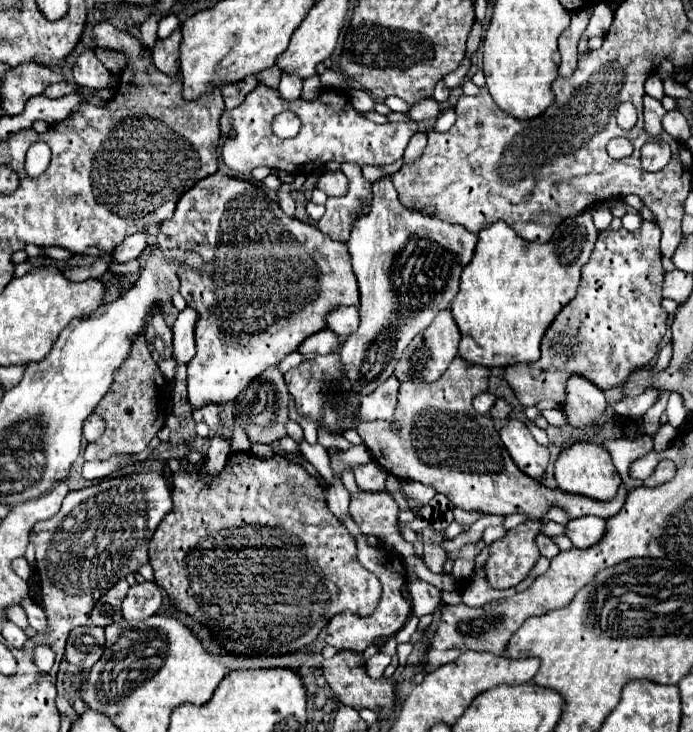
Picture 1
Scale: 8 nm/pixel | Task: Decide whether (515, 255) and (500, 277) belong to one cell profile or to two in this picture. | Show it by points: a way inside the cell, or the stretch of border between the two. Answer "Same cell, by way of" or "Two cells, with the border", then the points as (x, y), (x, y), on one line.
Same cell, by way of (501, 272)

